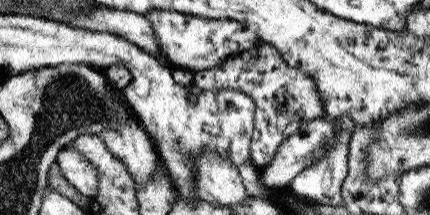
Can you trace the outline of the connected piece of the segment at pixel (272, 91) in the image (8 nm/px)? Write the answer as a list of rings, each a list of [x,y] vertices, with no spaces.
[[[261,40],[254,48],[227,58],[212,70],[195,72],[192,85],[207,91],[239,90],[252,97],[256,109],[249,159],[258,168],[268,166],[278,145],[288,136],[298,132],[307,122],[326,115],[313,78],[298,67],[268,66],[268,43]]]

